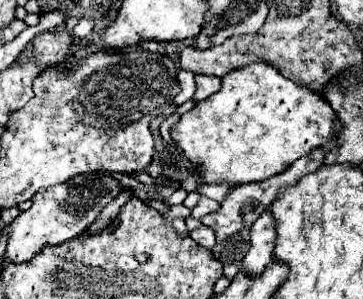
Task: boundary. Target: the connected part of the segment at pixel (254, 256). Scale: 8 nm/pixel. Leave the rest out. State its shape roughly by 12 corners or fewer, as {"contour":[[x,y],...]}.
{"contour":[[271,212],[251,228],[251,248],[239,264],[249,278],[273,262],[275,228]]}

